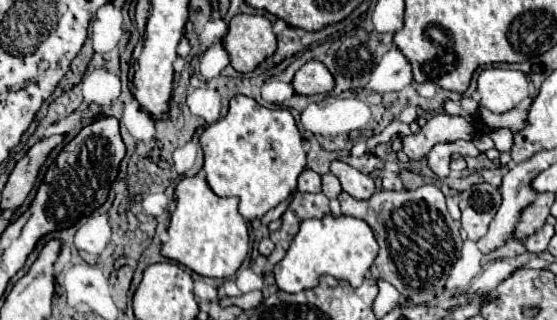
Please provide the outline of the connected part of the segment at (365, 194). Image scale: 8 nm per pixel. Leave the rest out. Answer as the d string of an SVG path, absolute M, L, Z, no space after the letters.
M335 160L331 164L331 174L335 174L341 182L341 188L357 200L367 200L375 194L375 182L371 180L371 176L347 166L341 160Z

